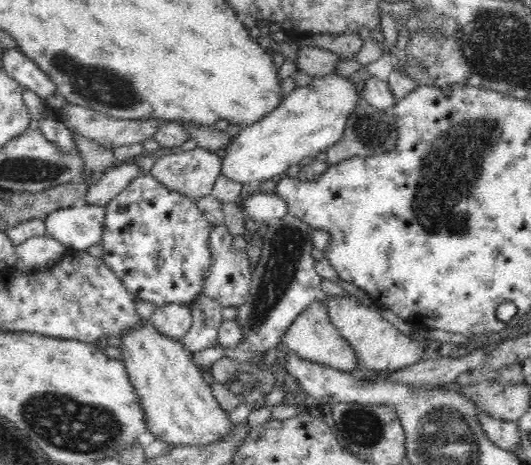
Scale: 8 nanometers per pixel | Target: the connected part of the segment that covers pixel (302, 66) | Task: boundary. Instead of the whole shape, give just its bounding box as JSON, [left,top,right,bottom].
[298,45,343,77]

